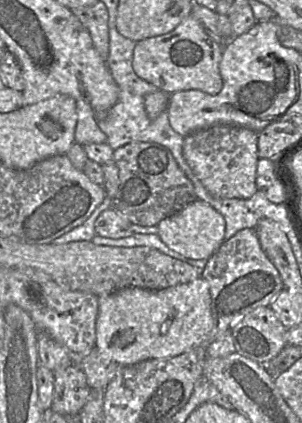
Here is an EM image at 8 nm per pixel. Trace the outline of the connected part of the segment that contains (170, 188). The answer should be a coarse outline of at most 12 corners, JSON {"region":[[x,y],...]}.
{"region":[[156,143],[114,150],[111,209],[155,226],[197,200]]}

